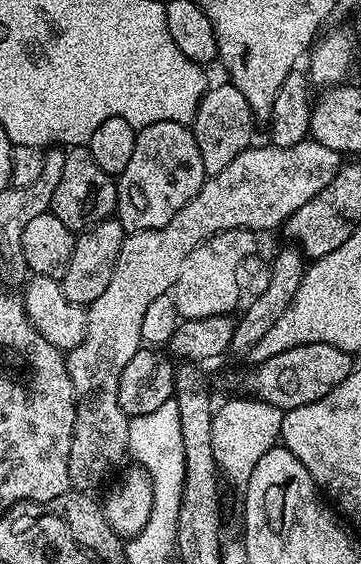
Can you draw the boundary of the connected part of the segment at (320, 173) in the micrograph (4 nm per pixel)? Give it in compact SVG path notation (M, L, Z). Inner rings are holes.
M309 138L296 142L296 146L265 147L251 146L236 154L220 174L206 177L196 198L168 226L131 232L124 246L120 246L112 282L86 308L84 338L65 353L68 378L72 378L78 399L72 450L68 450L68 478L73 491L93 493L93 488L100 487L106 475L122 459L127 459L130 417L120 410L120 374L124 374L124 366L128 366L132 354L143 347L142 327L148 305L173 289L188 254L209 236L228 230L245 228L261 234L269 228L281 229L304 202L316 198L336 178L344 163L343 153L328 150L328 146L320 146L320 142Z

